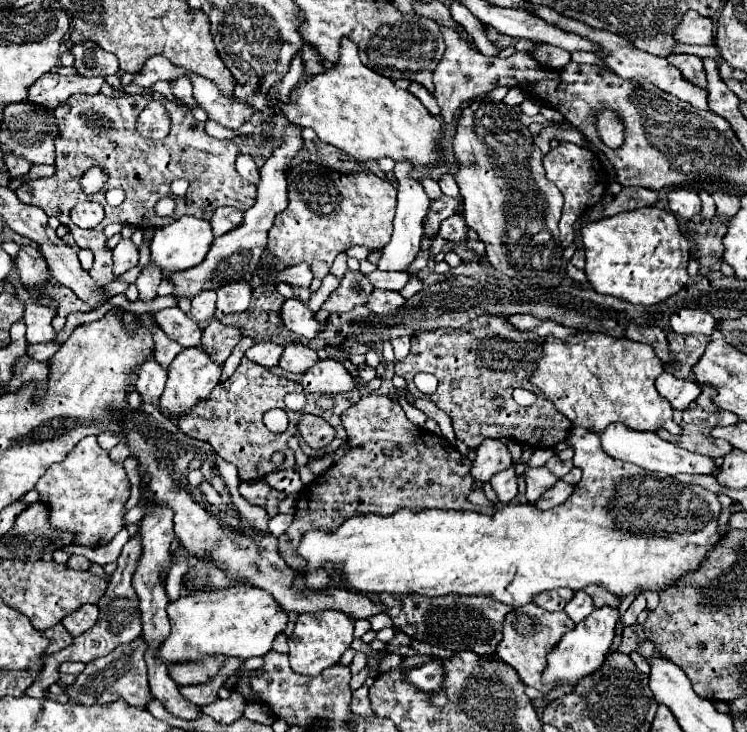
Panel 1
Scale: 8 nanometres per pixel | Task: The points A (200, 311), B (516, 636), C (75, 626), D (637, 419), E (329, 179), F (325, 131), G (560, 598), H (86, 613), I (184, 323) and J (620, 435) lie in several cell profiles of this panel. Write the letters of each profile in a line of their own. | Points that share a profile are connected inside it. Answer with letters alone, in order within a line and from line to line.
A
B
C H
D
E
F
G
I
J

